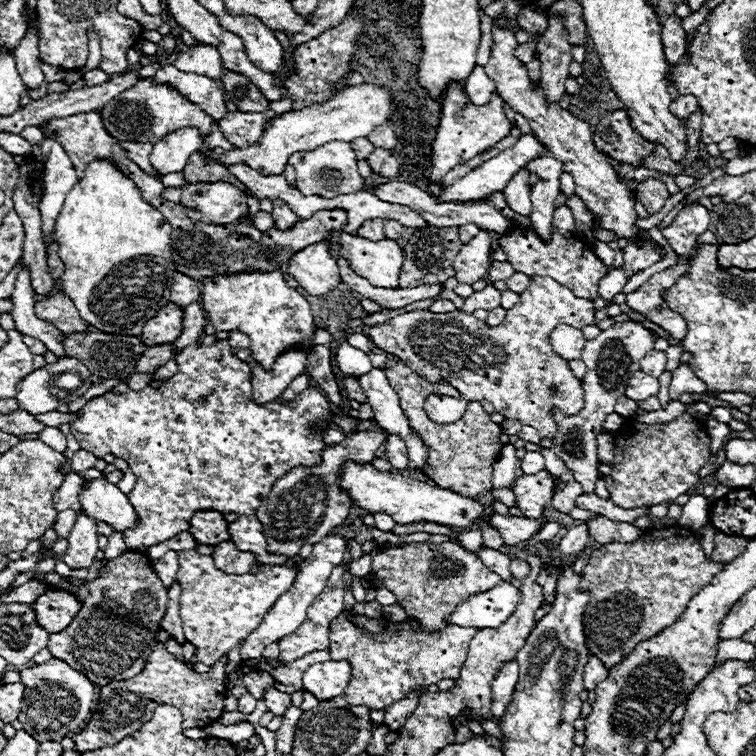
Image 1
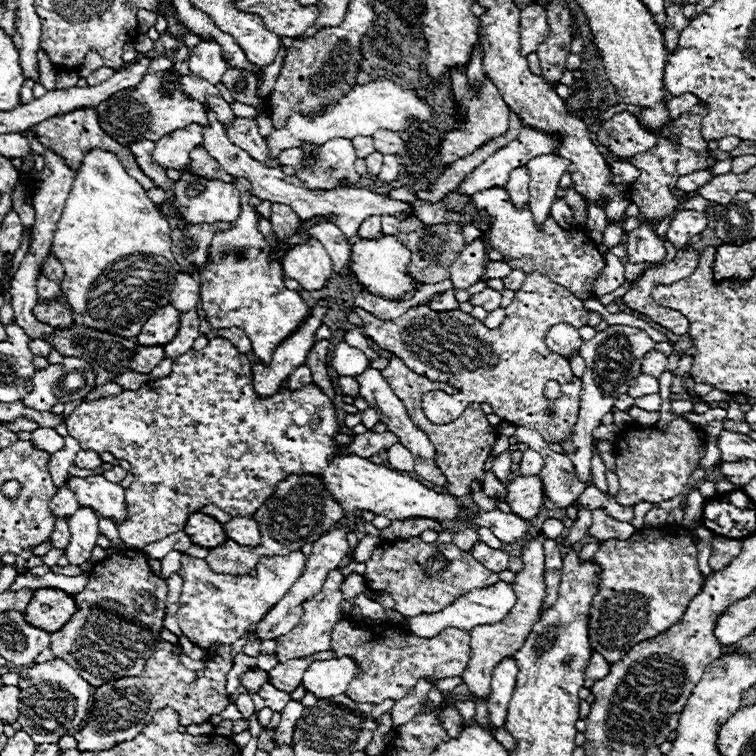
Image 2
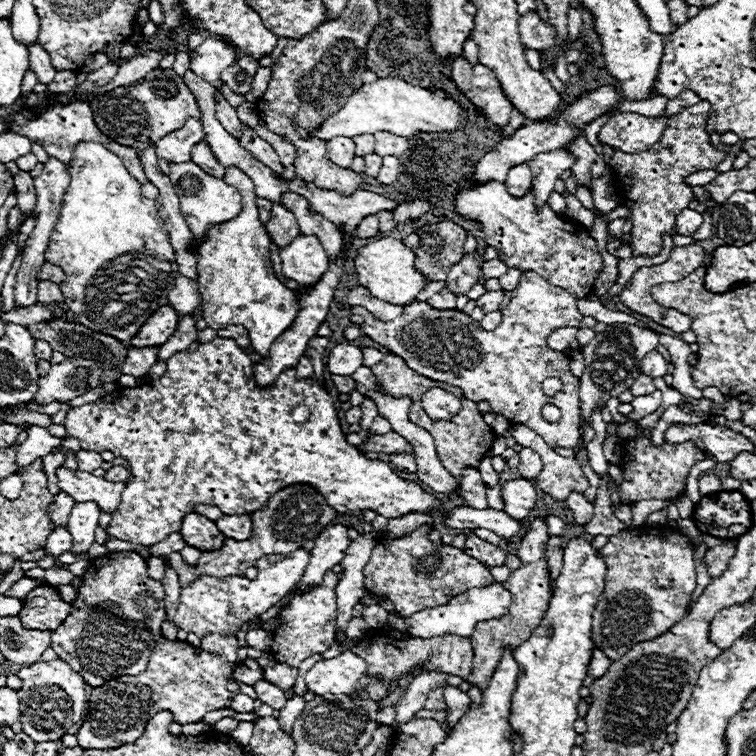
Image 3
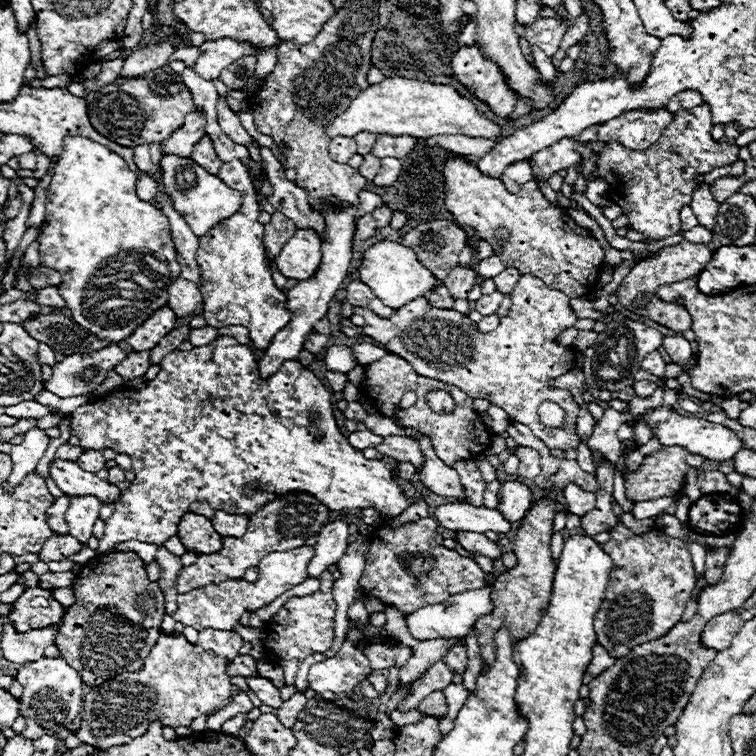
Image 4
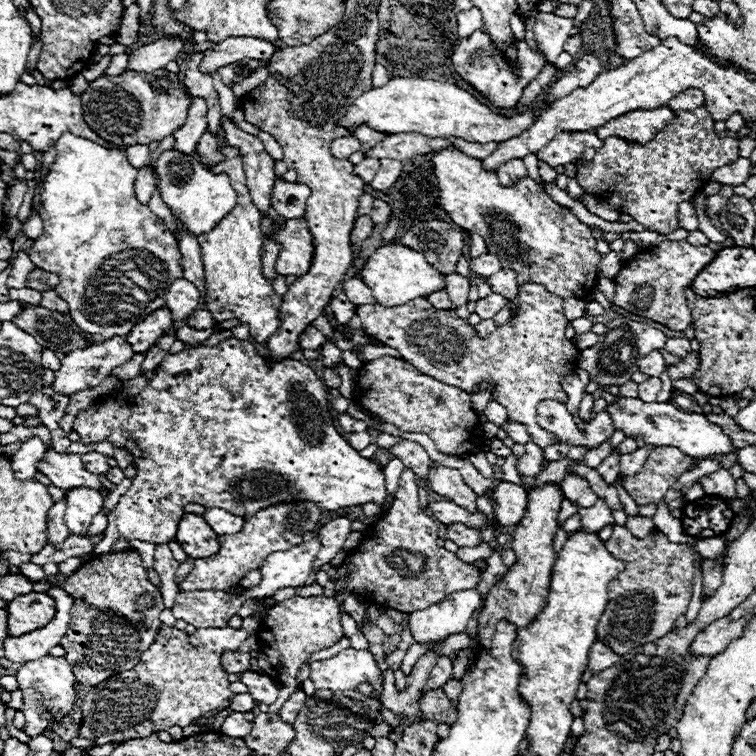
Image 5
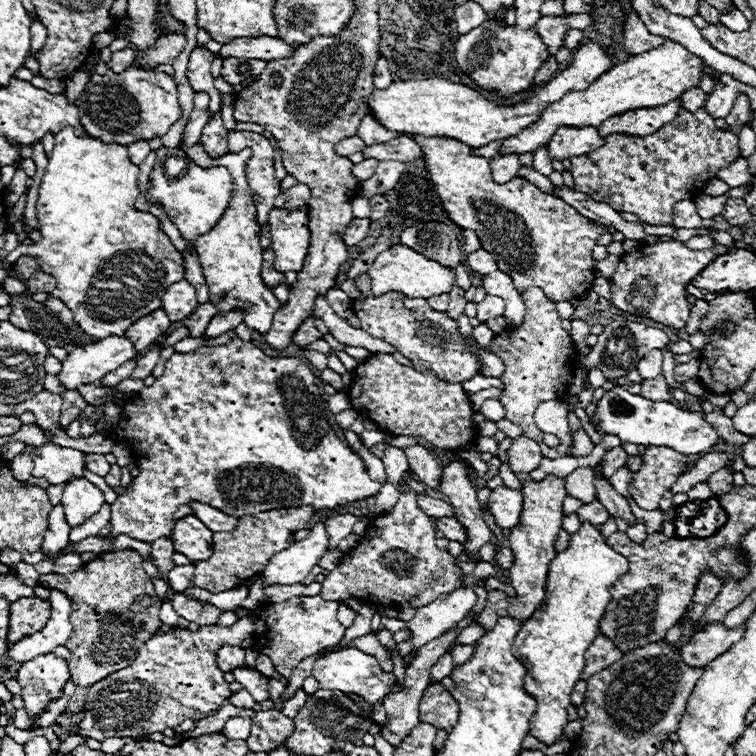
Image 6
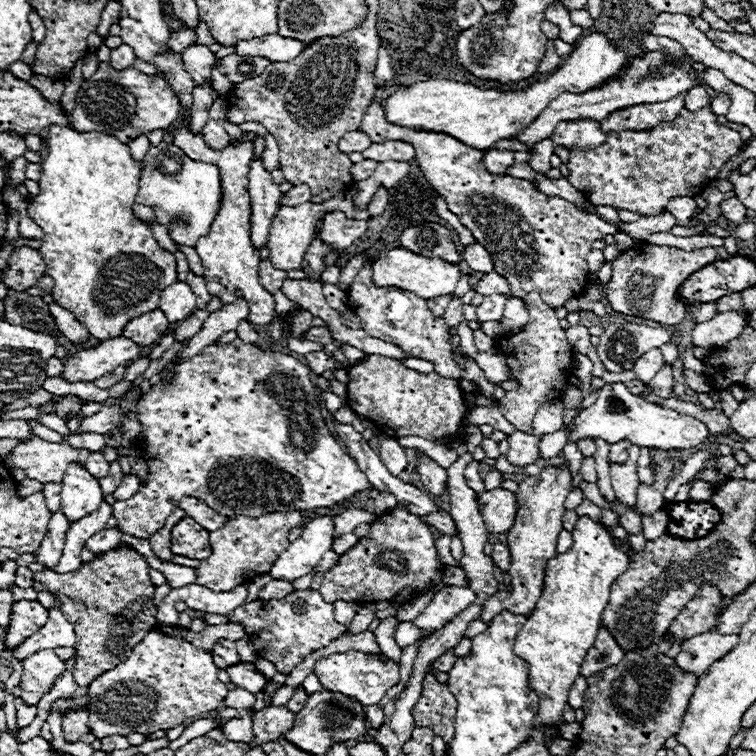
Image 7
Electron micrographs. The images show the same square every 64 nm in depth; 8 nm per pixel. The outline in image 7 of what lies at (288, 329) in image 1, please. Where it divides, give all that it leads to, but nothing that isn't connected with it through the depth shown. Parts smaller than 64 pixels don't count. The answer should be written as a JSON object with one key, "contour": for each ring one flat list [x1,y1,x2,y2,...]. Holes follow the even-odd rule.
{"contour":[[188,126,178,130,174,144,178,148,182,148,182,152,188,158,200,160,206,164,216,164,224,172,224,206,220,208,220,216,216,216,216,224,194,246,200,260,202,260,204,280,208,284,210,296,220,298,222,306,226,306,226,304,236,302,238,292,240,292,242,300,250,308,250,314,246,320,250,324,256,324,256,326,268,326,276,314,276,302,274,302,274,296,268,290,264,290,264,286,258,280,260,250,254,248,252,240,250,240,252,206,250,206,250,194,248,194,248,170,250,170,254,146,252,144,240,144,240,146,228,146,226,150,210,150,204,144,202,134,192,136]]}

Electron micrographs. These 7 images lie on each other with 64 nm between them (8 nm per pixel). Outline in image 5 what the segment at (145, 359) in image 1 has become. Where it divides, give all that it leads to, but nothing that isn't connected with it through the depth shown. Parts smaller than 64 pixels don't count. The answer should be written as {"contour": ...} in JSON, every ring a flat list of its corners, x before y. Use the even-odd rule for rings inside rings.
{"contour":[[136,352,136,354,132,356,132,360,124,362,120,368,114,368,112,374,118,376,120,380,132,380,132,378,136,378,136,376,140,374,144,358,146,358,146,352]]}

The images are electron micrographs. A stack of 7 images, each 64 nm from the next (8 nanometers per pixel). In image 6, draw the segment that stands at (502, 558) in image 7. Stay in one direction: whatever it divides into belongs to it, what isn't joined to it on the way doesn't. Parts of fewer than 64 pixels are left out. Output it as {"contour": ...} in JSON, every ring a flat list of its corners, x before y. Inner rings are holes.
{"contour":[[500,548,496,558,498,558,498,566,504,570,508,570,514,564,514,552,510,548]]}

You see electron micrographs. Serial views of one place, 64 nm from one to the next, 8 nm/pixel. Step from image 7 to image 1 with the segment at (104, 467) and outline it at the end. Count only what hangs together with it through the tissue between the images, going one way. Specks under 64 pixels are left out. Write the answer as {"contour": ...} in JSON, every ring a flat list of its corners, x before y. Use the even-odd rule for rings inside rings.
{"contour":[[78,450,78,452,72,456,70,466,72,466,74,472,84,472,84,470,88,470,88,468,94,468,94,462,96,462,96,460,98,460,98,458,96,458,92,452]]}

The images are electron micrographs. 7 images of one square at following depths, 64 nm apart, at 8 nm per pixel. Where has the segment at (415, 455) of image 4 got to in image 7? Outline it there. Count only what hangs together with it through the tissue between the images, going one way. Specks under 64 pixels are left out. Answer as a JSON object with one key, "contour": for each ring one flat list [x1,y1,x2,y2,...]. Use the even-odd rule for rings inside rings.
{"contour":[[418,450,420,458,416,462,416,472,420,476,420,482,424,484,424,488,430,494,444,494,446,492,446,470,442,466,438,466,432,458,428,458,422,450]]}

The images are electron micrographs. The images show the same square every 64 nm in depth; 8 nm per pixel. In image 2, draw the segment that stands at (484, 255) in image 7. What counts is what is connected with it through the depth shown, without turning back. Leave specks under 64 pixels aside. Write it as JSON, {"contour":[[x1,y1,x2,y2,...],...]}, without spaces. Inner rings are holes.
{"contour":[[488,262,488,272,486,272,486,280,494,280,494,278,504,278,512,272,512,268,506,262]]}

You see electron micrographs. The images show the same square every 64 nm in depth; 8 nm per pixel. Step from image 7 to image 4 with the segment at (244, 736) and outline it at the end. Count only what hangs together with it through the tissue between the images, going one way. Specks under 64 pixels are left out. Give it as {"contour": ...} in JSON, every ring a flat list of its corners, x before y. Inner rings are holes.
{"contour":[[238,714,238,716,230,718,228,722,224,722,224,726,222,726,220,730,222,730,222,732,228,732,228,734,232,734,232,736,236,736,238,730,240,730,244,724,246,724,246,718,244,718,242,714]]}

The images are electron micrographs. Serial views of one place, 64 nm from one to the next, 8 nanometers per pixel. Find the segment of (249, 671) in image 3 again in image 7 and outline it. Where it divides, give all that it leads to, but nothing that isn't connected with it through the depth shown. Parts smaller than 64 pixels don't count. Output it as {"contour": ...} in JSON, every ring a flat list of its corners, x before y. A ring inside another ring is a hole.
{"contour":[[218,640,218,644,212,650,212,656,216,660,216,666,222,668,222,670,240,662,240,656,236,652,236,644,232,644,228,640]]}

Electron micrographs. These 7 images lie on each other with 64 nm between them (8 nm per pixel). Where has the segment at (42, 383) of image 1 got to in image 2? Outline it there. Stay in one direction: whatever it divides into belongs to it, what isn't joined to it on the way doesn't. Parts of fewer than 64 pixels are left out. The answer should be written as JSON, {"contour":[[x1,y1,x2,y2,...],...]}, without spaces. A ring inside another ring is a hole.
{"contour":[[66,356,60,364,50,364,46,370,36,370,36,374,30,378,32,382,32,392,28,392,22,402,26,408,38,410,38,412,48,412,54,404,66,404,72,400,84,398,96,384,94,384,94,372,92,368,74,356],[68,372,78,372,84,376,86,386,80,390,70,390,62,392,60,382]]}

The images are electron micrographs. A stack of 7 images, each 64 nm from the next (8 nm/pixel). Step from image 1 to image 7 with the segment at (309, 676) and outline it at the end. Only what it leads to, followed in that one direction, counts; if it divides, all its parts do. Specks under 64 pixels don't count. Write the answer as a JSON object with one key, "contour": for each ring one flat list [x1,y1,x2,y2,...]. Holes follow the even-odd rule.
{"contour":[[348,650,348,652,338,652,330,654,326,658,320,658,314,664,314,674,318,676,320,684,330,690,330,692,342,692,344,696,358,698,364,706,378,704,382,696,388,692,388,688,396,686,400,682,398,676,398,664,388,660,388,664,382,664,378,656,374,654,364,654,358,650]]}

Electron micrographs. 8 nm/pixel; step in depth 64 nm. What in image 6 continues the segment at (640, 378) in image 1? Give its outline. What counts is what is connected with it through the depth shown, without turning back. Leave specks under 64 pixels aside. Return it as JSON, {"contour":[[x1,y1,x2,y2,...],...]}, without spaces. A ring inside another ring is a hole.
{"contour":[[660,374,654,380,644,380,640,396,644,396,646,400,670,400,670,392,668,392,664,376]]}

